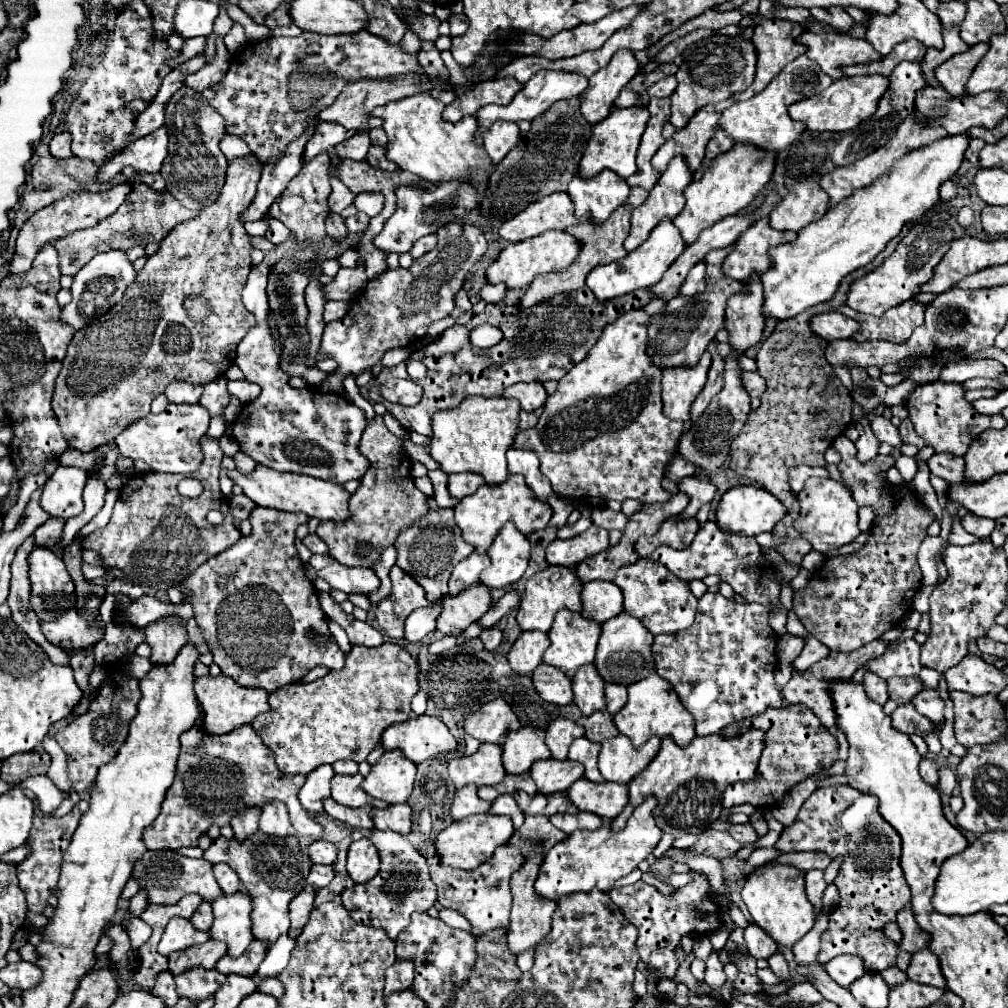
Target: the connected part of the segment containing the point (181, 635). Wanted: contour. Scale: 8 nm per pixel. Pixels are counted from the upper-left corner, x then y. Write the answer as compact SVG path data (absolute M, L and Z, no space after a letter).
M164 617L146 625L144 635L146 643L152 649L152 665L168 665L178 655L178 649L182 649L182 645L188 643L186 621L174 617Z

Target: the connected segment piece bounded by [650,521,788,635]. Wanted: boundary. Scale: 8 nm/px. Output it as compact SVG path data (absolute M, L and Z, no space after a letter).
M708 521L694 537L692 545L688 549L670 549L668 545L658 545L658 549L650 555L652 561L658 561L662 565L666 565L666 569L670 569L678 579L682 581L692 581L692 579L704 579L706 575L720 575L724 583L732 585L732 589L742 595L746 601L750 603L760 603L766 605L768 613L770 613L770 627L778 633L784 635L786 633L786 609L780 605L780 583L776 581L776 573L774 573L774 565L770 561L766 561L762 547L758 545L758 541L754 537L744 537L744 535L736 535L736 533L726 533L722 529L718 529L716 521Z

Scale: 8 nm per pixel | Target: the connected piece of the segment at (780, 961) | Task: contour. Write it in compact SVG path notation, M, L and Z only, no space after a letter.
M774 953L774 955L768 959L768 963L770 963L770 969L780 977L780 981L782 981L782 983L786 983L786 981L790 979L788 963L786 963L786 959L784 959L784 955L782 955L782 953Z

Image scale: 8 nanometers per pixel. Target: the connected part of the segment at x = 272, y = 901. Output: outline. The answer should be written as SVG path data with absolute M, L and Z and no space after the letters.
M256 831L248 837L248 841L236 841L234 837L226 839L220 835L212 839L210 847L204 851L204 859L208 859L210 863L230 865L238 873L240 881L246 885L248 893L254 899L252 923L256 939L264 939L268 941L268 945L274 945L274 941L282 933L288 933L288 905L306 887L306 877L312 867L312 861L302 849L300 839L296 835L266 837L266 833Z

